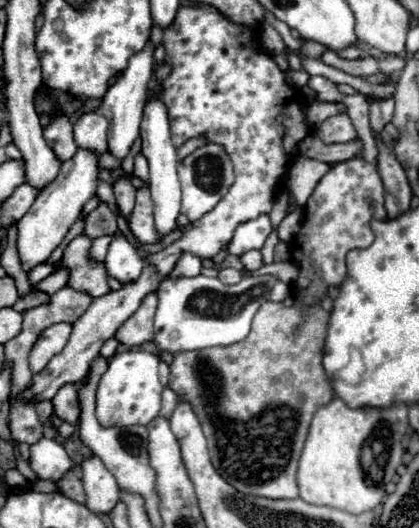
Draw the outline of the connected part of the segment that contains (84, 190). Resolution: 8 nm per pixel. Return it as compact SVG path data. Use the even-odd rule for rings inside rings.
M79 149L69 161L61 165L57 179L49 187L45 187L45 191L37 195L31 209L17 223L17 253L19 253L25 273L29 273L33 267L45 263L51 257L51 253L57 249L57 245L67 235L69 227L79 219L81 209L87 203L87 199L95 195L97 181L99 181L97 159L99 157L95 153Z

